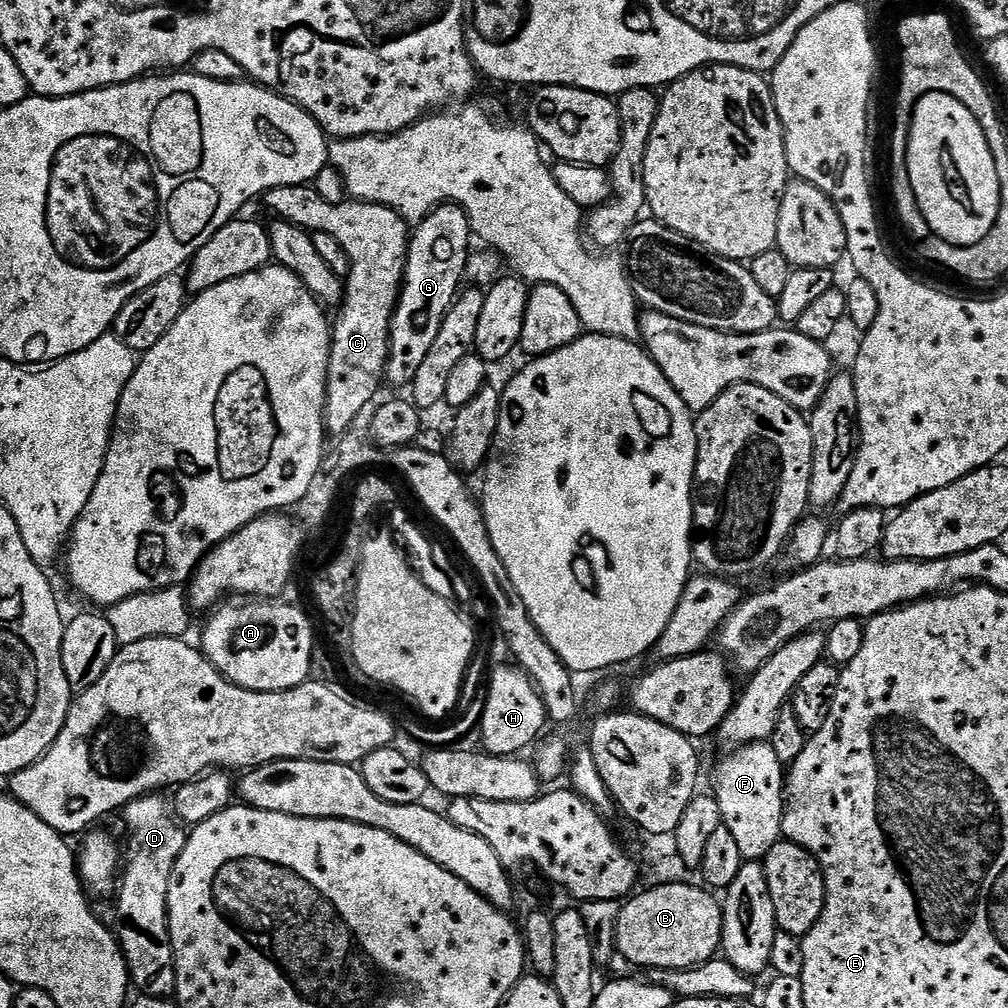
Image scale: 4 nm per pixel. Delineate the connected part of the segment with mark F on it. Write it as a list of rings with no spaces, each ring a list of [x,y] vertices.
[[[765,741],[731,751],[716,772],[714,795],[722,811],[723,827],[730,830],[746,862],[760,862],[782,838],[786,768]]]

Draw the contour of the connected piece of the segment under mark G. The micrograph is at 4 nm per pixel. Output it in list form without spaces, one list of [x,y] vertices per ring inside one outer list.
[[[445,202],[415,225],[408,242],[408,261],[404,267],[404,285],[400,288],[400,300],[392,315],[388,365],[384,371],[387,383],[400,388],[411,385],[418,374],[430,345],[438,330],[442,330],[444,316],[452,309],[462,285],[468,265],[470,245],[474,233],[468,216],[457,204]]]

